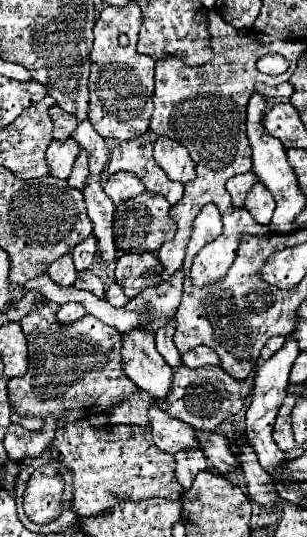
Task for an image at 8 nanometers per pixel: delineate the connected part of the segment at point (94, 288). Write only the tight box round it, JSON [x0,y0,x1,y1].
[75,274,105,298]

